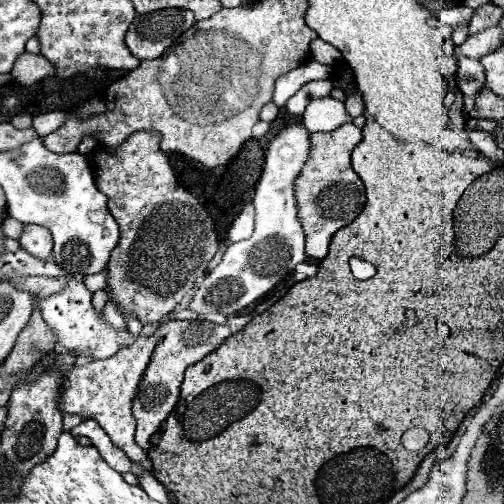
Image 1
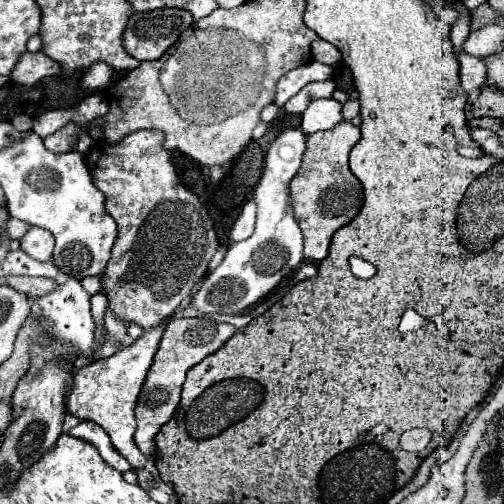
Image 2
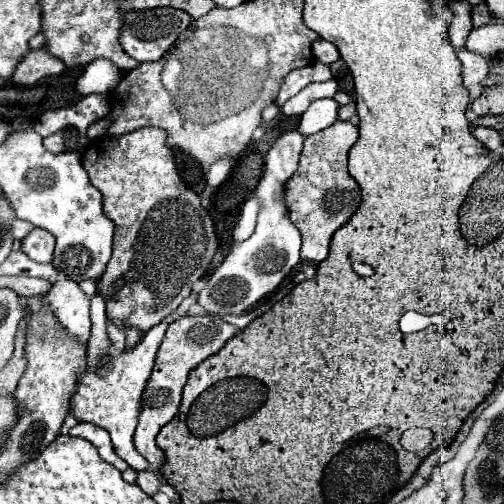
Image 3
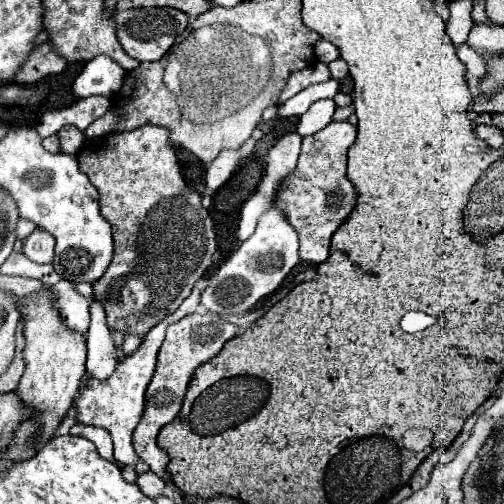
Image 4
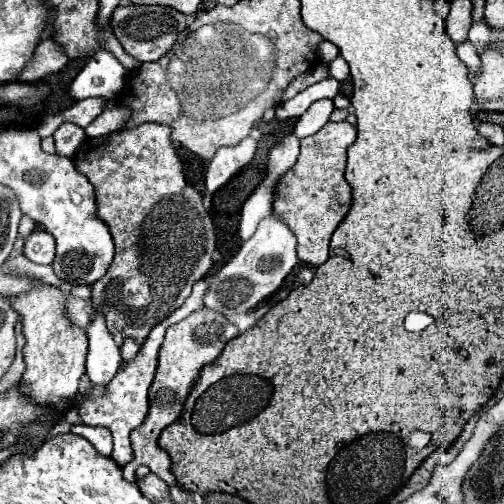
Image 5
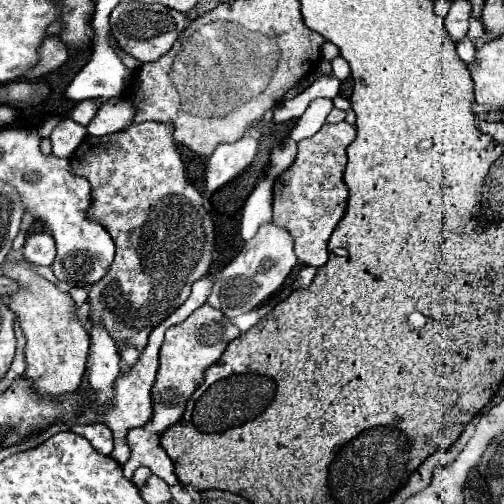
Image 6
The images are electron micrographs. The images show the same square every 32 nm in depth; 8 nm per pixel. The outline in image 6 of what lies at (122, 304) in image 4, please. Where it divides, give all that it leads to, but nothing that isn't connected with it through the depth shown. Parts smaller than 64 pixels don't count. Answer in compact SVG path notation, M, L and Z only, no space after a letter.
M142 122L142 124L132 124L128 126L126 130L122 132L114 132L114 134L108 134L108 136L100 136L100 138L94 138L94 136L86 136L84 142L76 148L76 152L72 154L70 158L70 164L72 164L72 170L78 172L78 176L84 176L90 184L92 184L92 208L90 208L90 218L100 222L112 236L114 244L116 244L116 258L108 270L108 274L98 280L96 284L90 286L90 294L88 294L88 302L90 302L90 322L96 324L98 320L104 322L108 334L112 338L118 338L120 340L120 348L124 344L134 344L138 350L144 348L144 344L148 342L148 332L152 332L152 328L156 328L156 324L160 324L160 320L164 320L164 316L172 314L188 296L190 296L190 286L192 282L200 280L210 264L212 264L212 252L214 252L214 224L212 224L212 218L208 216L208 212L204 210L202 206L202 196L200 192L186 180L184 176L184 164L182 164L182 158L174 146L174 140L172 140L172 126L170 124L160 124L160 122Z

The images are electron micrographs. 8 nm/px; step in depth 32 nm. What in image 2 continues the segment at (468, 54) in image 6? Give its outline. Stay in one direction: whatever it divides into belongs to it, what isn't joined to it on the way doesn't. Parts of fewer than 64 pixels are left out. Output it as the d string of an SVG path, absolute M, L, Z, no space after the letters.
M460 52L458 62L460 62L460 84L466 90L466 94L472 94L476 88L482 88L486 84L484 62L480 58L464 56L464 52Z

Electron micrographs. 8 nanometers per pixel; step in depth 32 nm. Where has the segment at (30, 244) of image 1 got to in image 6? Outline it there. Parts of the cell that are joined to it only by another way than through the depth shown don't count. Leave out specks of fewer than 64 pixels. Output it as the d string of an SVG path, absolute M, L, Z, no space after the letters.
M48 232L30 234L26 238L22 254L28 262L40 264L40 266L50 266L54 262L54 256L56 256L56 246L54 246L52 234L48 234Z

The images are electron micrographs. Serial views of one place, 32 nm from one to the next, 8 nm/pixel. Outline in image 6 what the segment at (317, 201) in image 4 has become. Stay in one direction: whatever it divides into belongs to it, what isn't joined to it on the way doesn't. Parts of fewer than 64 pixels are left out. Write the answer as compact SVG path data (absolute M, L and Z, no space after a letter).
M348 122L324 124L312 138L298 144L298 156L274 184L274 220L294 236L294 252L306 266L320 268L328 260L328 240L348 208L348 186L342 178L346 168L346 148L356 138L356 128Z

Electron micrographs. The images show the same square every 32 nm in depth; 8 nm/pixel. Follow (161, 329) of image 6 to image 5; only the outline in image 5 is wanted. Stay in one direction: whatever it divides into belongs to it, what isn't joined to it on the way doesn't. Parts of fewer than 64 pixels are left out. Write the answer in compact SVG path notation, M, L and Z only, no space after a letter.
M200 280L194 284L192 288L192 294L186 298L186 302L176 310L172 312L168 318L164 318L158 326L154 326L146 338L146 342L142 344L142 348L138 350L138 354L130 360L130 362L124 362L120 364L116 376L106 384L106 386L96 386L92 384L92 390L86 392L78 404L78 414L82 418L84 424L92 424L92 426L104 426L112 432L112 438L114 438L114 452L112 452L112 458L124 466L128 462L132 462L134 454L132 454L132 446L130 446L130 432L144 420L144 416L148 414L148 388L154 380L154 374L156 374L156 366L158 366L158 350L162 346L162 340L164 340L164 332L168 326L172 326L174 322L180 322L184 320L188 314L192 314L194 310L198 310L202 306L202 298L204 298L204 292L206 292L206 280Z

